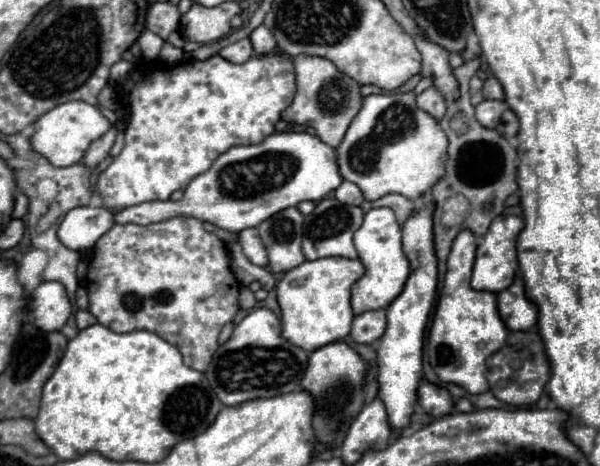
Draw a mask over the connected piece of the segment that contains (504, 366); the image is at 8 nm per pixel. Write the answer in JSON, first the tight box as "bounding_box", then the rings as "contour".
{"bounding_box":[487,329,549,405],"contour":[[[535,329],[531,331],[517,331],[509,333],[505,345],[487,359],[487,381],[491,387],[491,393],[509,405],[533,405],[541,393],[545,383],[549,381],[549,361],[543,351],[541,337]]]}

